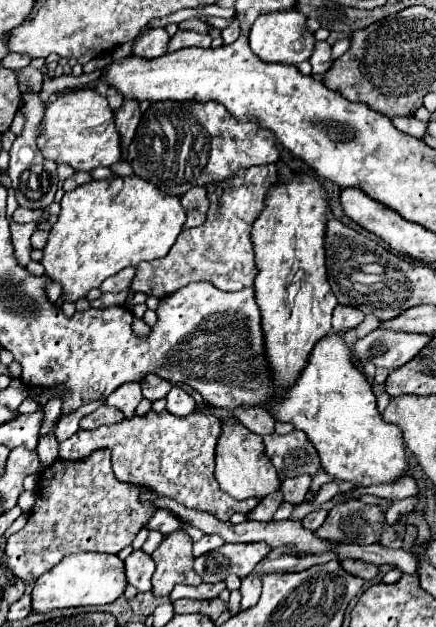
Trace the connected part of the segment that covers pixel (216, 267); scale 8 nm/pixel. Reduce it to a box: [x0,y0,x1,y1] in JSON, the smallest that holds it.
[132,165,276,299]

